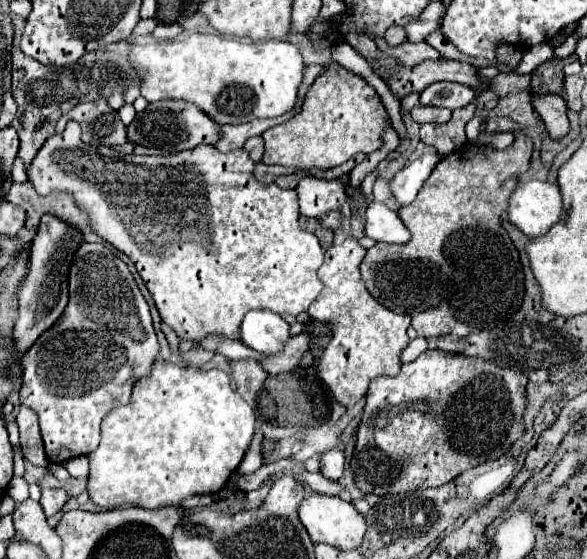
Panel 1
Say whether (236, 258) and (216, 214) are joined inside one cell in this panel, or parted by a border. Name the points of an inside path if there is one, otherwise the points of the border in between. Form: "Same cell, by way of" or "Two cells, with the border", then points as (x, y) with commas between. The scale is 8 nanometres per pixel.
Same cell, by way of (232, 256), (220, 242)

